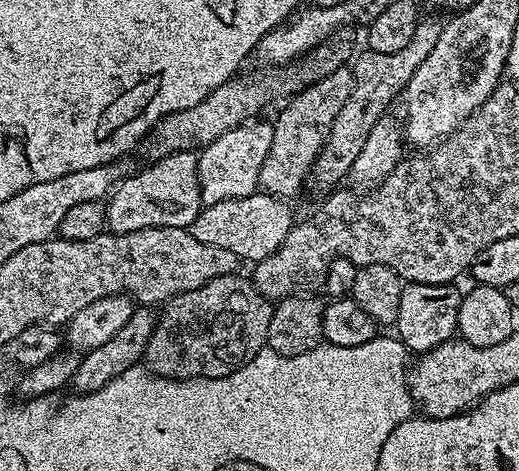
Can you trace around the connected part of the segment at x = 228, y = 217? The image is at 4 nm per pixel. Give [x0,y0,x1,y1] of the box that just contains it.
[190,191,294,263]

